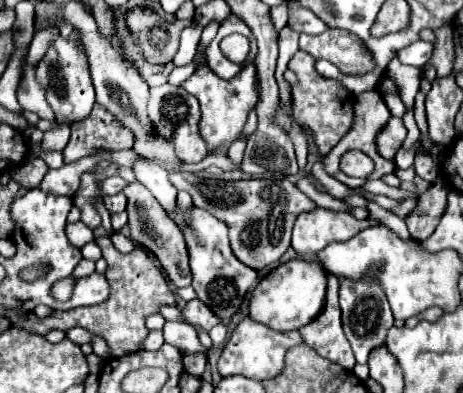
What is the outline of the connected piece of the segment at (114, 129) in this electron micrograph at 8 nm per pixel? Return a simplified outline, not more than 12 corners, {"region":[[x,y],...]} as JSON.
{"region":[[97,104],[71,124],[63,160],[133,148],[131,134]]}

